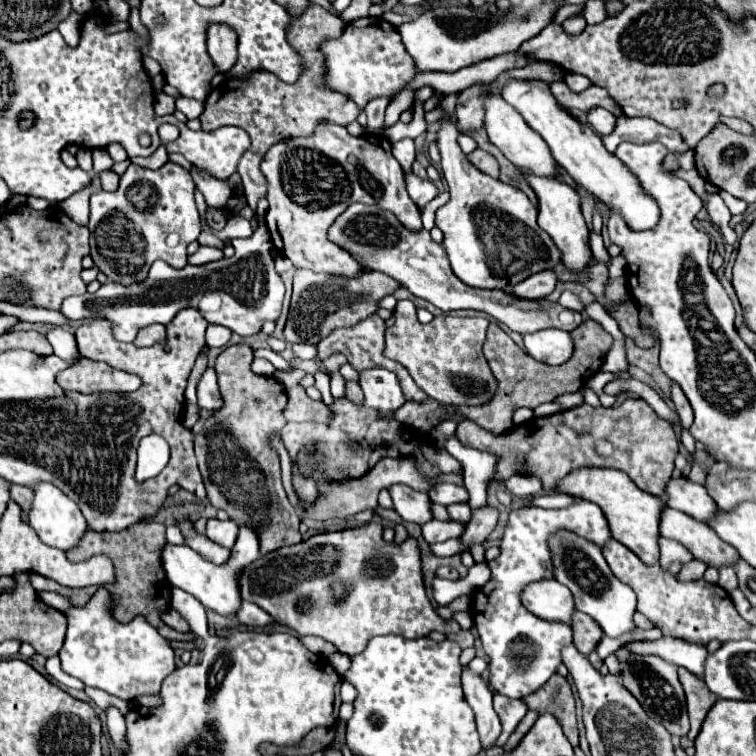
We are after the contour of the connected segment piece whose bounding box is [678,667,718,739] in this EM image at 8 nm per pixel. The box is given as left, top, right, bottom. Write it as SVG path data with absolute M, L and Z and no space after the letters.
M678 667L678 675L688 699L688 715L690 715L690 725L692 725L688 731L688 739L696 739L706 713L710 711L710 707L716 703L718 697L706 687L702 679L692 675L688 669Z

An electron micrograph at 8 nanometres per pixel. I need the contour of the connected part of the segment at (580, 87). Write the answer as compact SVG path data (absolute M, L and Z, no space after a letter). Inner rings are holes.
M566 73L566 75L564 75L564 81L566 81L566 85L568 85L574 93L582 93L584 89L588 89L588 87L592 85L586 77L574 75L574 73Z

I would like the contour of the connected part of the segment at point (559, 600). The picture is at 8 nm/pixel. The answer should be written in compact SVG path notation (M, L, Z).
M542 579L542 583L530 583L522 593L522 603L528 611L546 621L570 623L572 615L576 613L574 597L562 583L554 579L552 581Z

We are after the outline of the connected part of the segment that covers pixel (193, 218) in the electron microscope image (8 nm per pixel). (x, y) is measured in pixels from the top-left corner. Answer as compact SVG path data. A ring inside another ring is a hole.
M168 161L160 169L130 165L114 193L98 191L90 197L88 229L94 265L118 283L138 283L146 279L156 259L182 269L188 263L188 243L196 241L200 235L194 189L192 175L176 163Z

